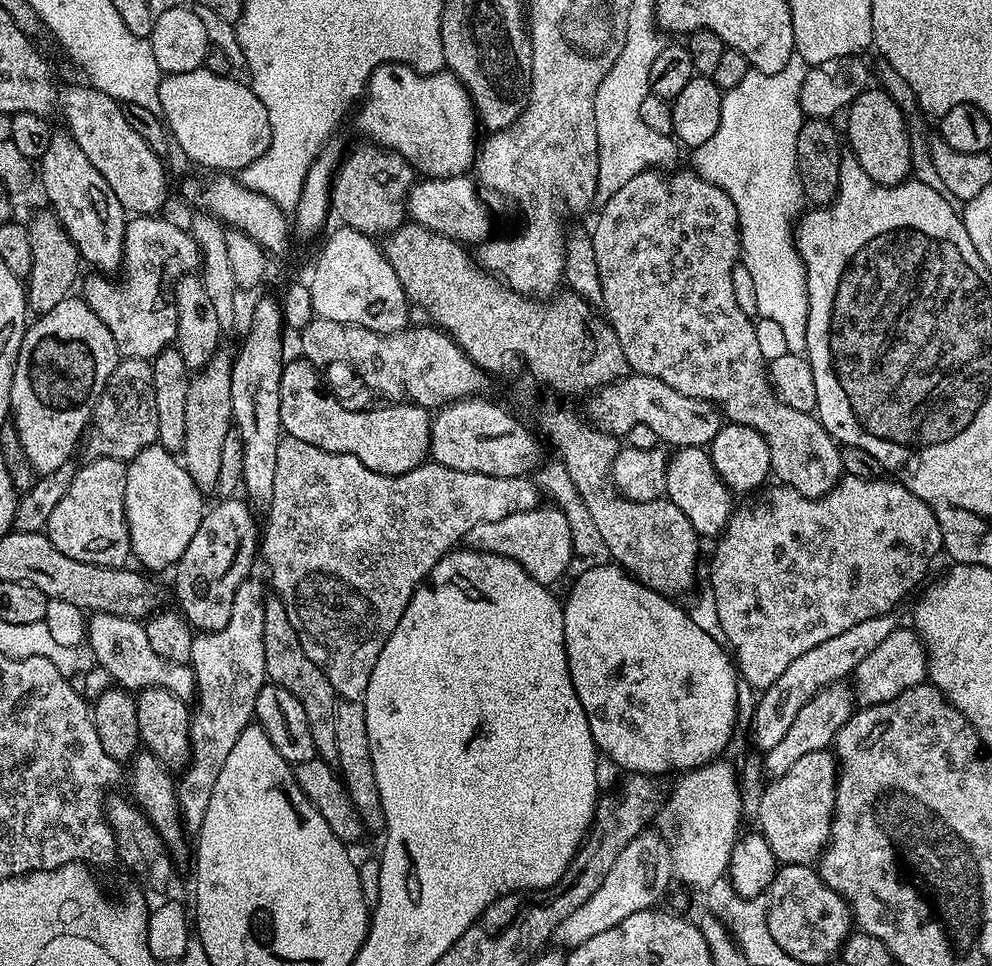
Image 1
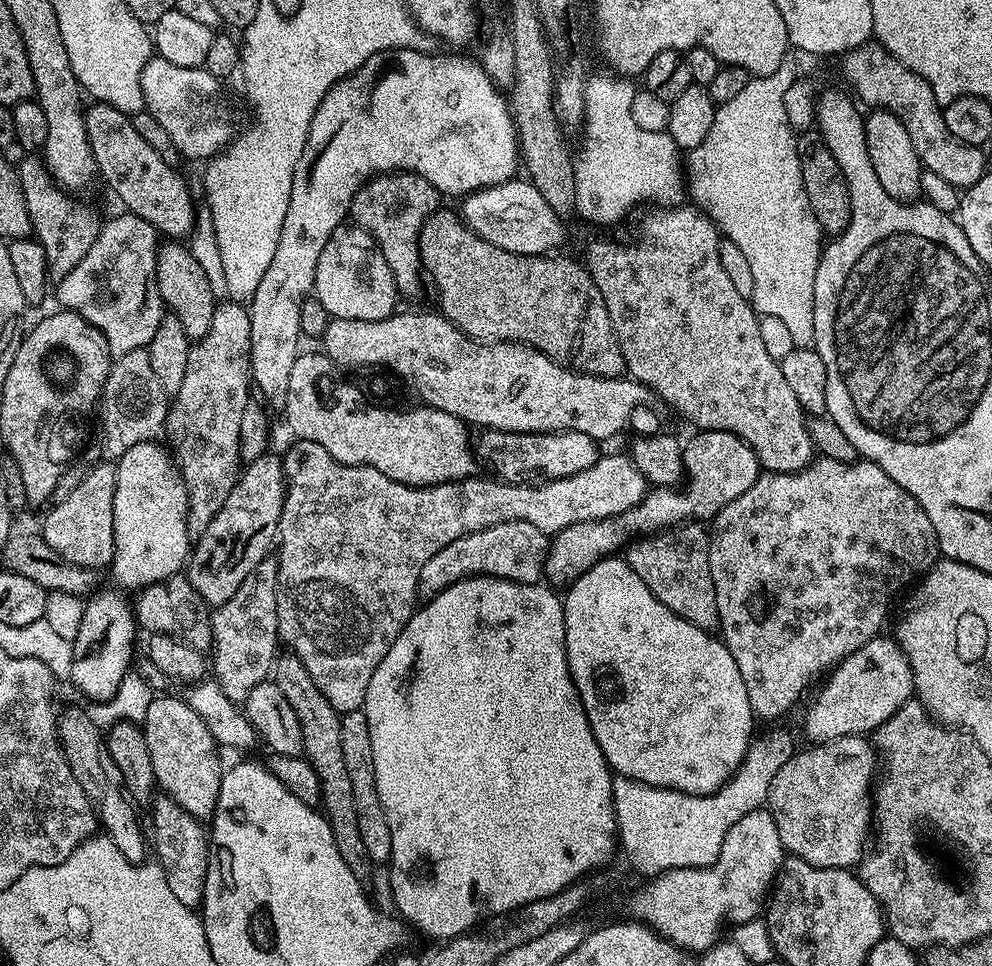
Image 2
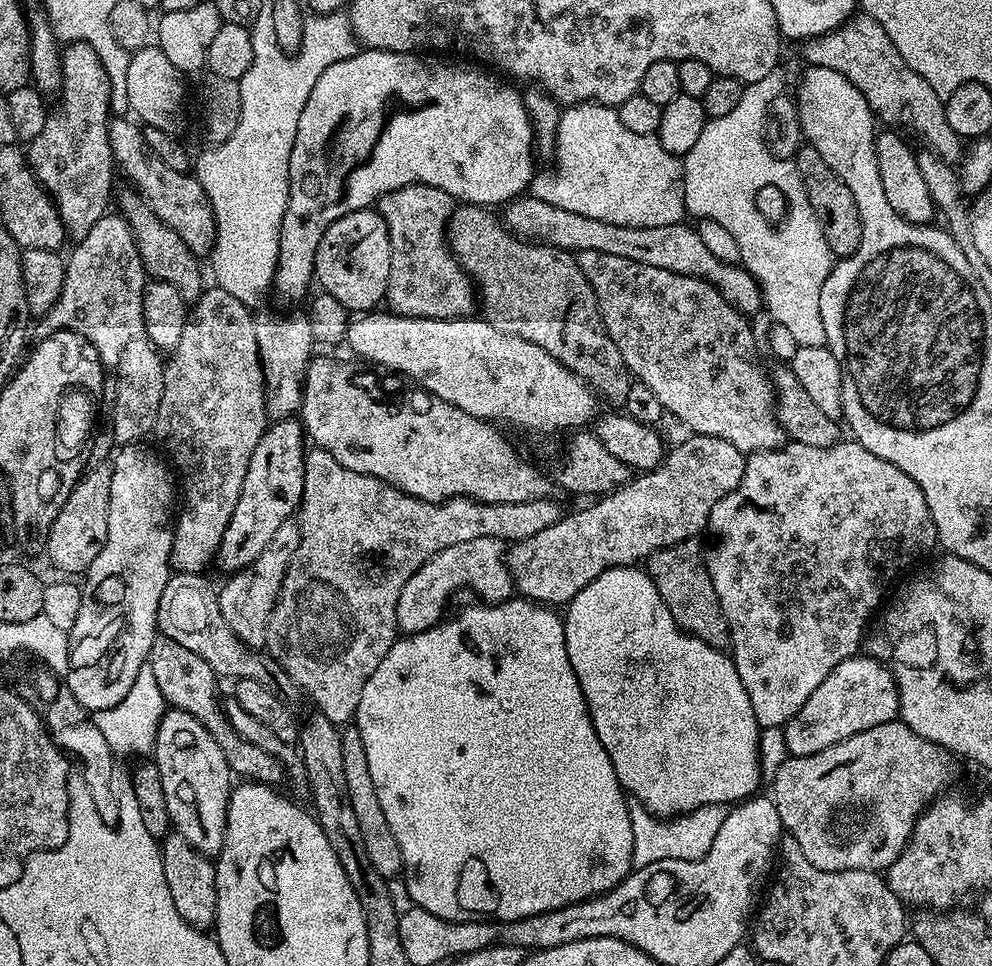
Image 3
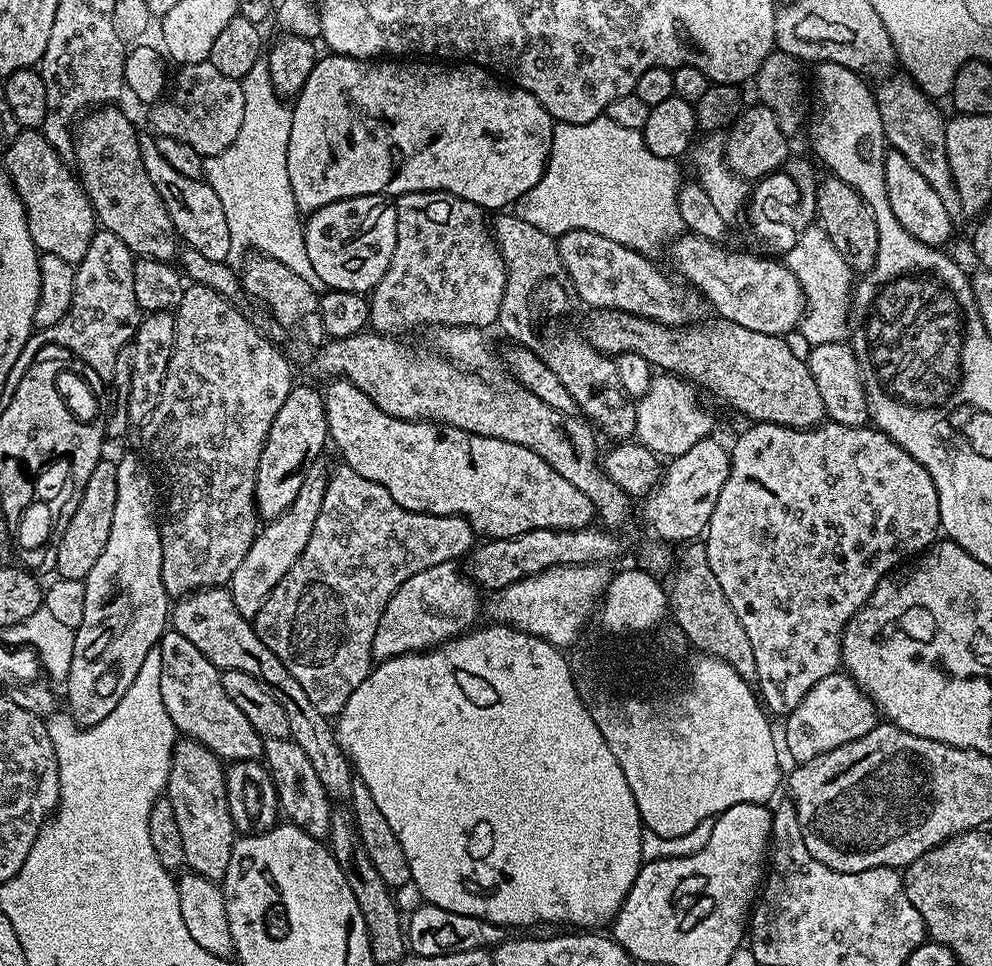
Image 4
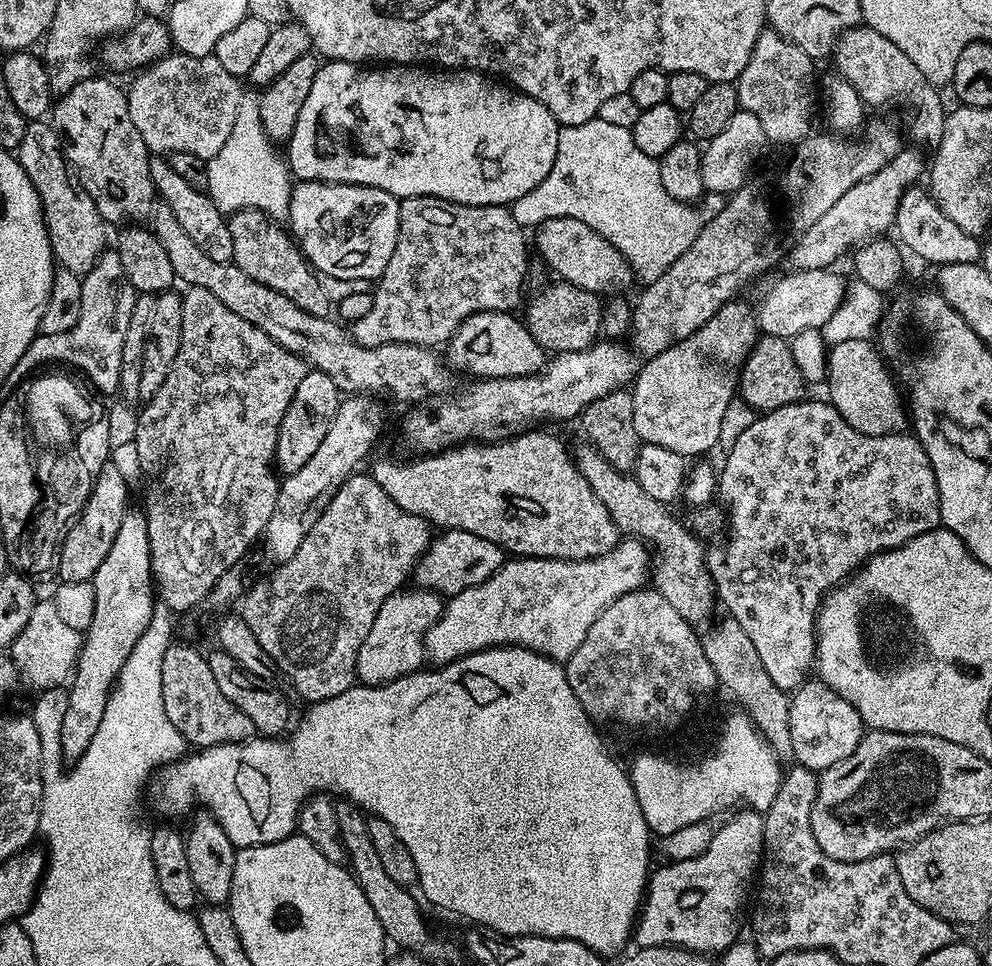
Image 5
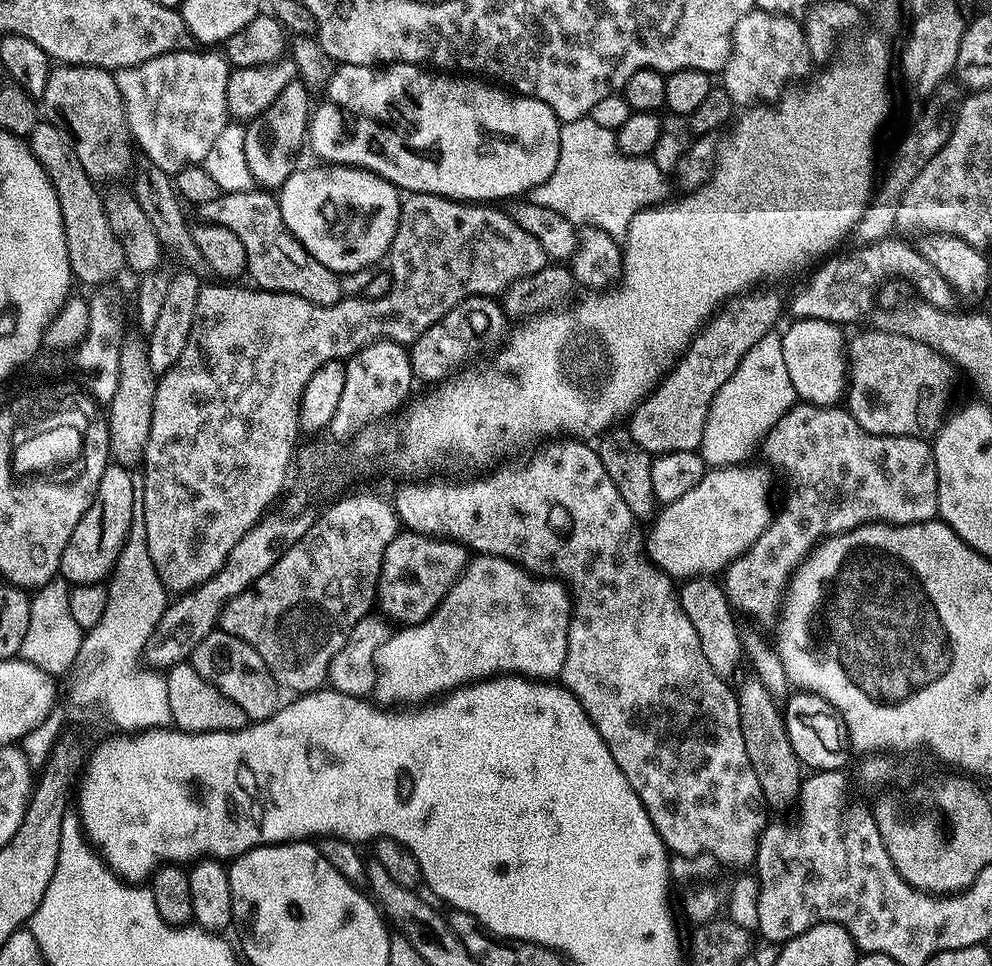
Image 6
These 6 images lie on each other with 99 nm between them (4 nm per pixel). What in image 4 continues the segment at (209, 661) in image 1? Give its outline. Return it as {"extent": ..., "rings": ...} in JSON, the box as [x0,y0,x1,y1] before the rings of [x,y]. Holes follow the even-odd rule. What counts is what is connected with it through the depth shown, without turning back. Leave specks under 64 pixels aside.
{"extent":[226,462,328,621],"rings":[[[317,462],[312,465],[308,472],[306,482],[302,482],[302,490],[298,490],[298,498],[290,502],[290,506],[278,518],[267,521],[257,531],[256,541],[246,550],[246,558],[234,570],[231,580],[226,587],[228,593],[234,598],[234,606],[238,608],[238,614],[242,614],[250,621],[255,621],[258,610],[266,606],[266,598],[286,578],[286,570],[298,562],[302,550],[306,550],[306,542],[310,542],[310,534],[314,534],[314,522],[318,522],[318,510],[322,510],[322,498],[326,494],[328,476],[323,463]]]}

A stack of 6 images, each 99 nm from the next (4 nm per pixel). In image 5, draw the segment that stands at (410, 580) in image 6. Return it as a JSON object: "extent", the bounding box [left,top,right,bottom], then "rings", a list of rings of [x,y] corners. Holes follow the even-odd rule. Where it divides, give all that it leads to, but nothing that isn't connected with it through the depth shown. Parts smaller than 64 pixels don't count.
{"extent":[414,528,505,598],"rings":[[[450,528],[437,535],[420,555],[420,561],[416,563],[414,584],[417,588],[451,598],[462,594],[462,590],[470,590],[470,586],[478,586],[478,582],[486,582],[486,578],[498,571],[505,559],[504,549],[494,542],[486,542],[486,538],[478,538],[478,534],[470,534],[466,530]]]}

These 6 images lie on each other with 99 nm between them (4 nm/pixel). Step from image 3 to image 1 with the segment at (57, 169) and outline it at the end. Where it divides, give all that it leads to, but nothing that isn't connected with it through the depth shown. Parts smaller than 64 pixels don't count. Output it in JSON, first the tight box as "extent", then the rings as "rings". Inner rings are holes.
{"extent":[26,210,82,317],"rings":[[[43,210],[33,220],[27,221],[30,234],[30,250],[34,250],[34,266],[26,277],[26,295],[28,297],[28,311],[33,317],[44,316],[58,302],[69,299],[73,295],[72,287],[81,279],[80,268],[82,261],[80,252],[74,242],[66,234],[59,218],[51,210]]]}

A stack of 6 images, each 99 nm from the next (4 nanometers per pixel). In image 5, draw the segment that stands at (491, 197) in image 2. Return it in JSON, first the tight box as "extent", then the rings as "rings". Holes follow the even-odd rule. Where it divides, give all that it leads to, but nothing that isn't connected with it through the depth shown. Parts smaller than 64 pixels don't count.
{"extent":[758,268,846,338],"rings":[[[815,268],[814,270],[806,270],[805,272],[797,272],[795,270],[787,273],[781,280],[776,280],[764,292],[764,297],[760,300],[760,308],[758,304],[758,326],[765,336],[782,336],[791,338],[811,328],[823,329],[826,322],[830,322],[830,318],[834,314],[834,310],[840,308],[840,303],[844,300],[846,291],[846,280],[836,273],[832,268]]]}

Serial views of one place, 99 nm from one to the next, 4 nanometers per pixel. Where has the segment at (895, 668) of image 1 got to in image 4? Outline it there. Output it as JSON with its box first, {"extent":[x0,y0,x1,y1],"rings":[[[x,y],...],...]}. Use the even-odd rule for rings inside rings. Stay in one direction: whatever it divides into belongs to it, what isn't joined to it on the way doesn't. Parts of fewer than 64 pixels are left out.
{"extent":[782,670,878,765],"rings":[[[837,670],[822,678],[802,702],[786,718],[788,724],[784,728],[782,744],[788,747],[790,755],[796,759],[797,765],[809,764],[822,754],[834,750],[838,746],[846,746],[846,742],[854,742],[854,738],[862,738],[862,734],[870,734],[878,723],[876,704],[865,692],[855,684],[852,677]]]}

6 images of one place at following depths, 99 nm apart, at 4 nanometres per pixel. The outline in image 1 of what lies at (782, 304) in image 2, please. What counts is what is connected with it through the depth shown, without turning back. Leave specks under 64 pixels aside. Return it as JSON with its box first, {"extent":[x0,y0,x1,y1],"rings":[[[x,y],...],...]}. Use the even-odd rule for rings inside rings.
{"extent":[690,58,809,354],"rings":[[[794,58],[786,62],[786,66],[778,70],[778,74],[762,74],[749,70],[746,78],[738,82],[738,86],[724,93],[722,119],[718,122],[716,133],[706,142],[702,142],[702,146],[693,148],[690,152],[691,167],[706,182],[726,190],[726,194],[730,194],[730,202],[734,202],[734,210],[738,210],[740,260],[746,266],[746,270],[750,270],[750,278],[754,278],[754,290],[758,294],[758,316],[778,322],[782,326],[788,351],[797,354],[808,351],[806,346],[806,324],[809,322],[808,287],[806,270],[800,251],[796,248],[794,231],[794,221],[801,215],[806,204],[796,165],[796,151],[798,130],[802,130],[806,119],[800,108],[800,95],[808,69],[808,63]]]}

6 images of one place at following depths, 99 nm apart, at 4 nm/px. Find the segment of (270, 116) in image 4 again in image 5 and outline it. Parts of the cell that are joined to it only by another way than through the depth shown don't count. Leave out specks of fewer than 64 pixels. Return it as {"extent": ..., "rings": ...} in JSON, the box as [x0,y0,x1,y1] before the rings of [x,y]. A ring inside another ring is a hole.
{"extent":[208,95,294,218],"rings":[[[241,95],[238,118],[234,118],[234,130],[230,138],[208,159],[208,187],[212,201],[220,211],[231,214],[243,208],[257,208],[273,218],[289,215],[290,198],[294,187],[293,177],[285,157],[276,153],[277,145],[268,139],[260,121],[260,102],[255,95]]]}

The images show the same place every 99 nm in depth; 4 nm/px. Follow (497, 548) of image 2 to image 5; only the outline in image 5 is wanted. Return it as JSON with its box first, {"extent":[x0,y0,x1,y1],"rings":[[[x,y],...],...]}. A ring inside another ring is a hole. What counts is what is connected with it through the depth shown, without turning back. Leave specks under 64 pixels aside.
{"extent":[356,587,445,687],"rings":[[[413,587],[390,594],[386,602],[378,610],[378,618],[374,618],[374,626],[370,626],[370,634],[366,634],[366,642],[362,642],[362,650],[358,650],[356,663],[356,679],[360,684],[370,687],[389,684],[399,676],[407,676],[409,672],[419,672],[426,664],[424,639],[444,613],[445,601],[438,592],[428,592],[424,588]]]}

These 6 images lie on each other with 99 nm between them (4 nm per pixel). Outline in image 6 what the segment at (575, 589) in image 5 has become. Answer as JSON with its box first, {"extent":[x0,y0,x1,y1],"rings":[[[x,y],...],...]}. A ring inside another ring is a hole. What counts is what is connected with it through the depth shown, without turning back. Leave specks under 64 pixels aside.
{"extent":[374,466,774,706],"rings":[[[733,466],[731,468],[712,468],[705,471],[702,482],[698,482],[698,486],[694,486],[694,490],[689,490],[687,494],[682,494],[682,498],[678,498],[678,502],[670,502],[663,505],[659,510],[660,513],[656,516],[656,521],[652,524],[652,529],[647,529],[646,532],[646,556],[657,568],[660,568],[667,576],[673,578],[695,578],[698,576],[711,577],[713,574],[720,574],[727,569],[729,564],[734,563],[736,559],[747,548],[754,546],[754,542],[758,537],[768,529],[774,515],[774,508],[768,505],[768,480],[762,473],[748,468],[749,466]],[[477,555],[469,561],[468,567],[464,570],[464,575],[457,578],[443,602],[424,621],[420,624],[409,624],[396,630],[400,632],[393,631],[389,635],[388,641],[380,647],[376,655],[378,673],[376,691],[374,693],[375,699],[384,706],[394,706],[399,702],[428,702],[433,698],[439,697],[441,694],[451,692],[453,688],[460,688],[464,684],[471,684],[477,680],[486,680],[501,674],[515,674],[534,680],[551,681],[553,678],[559,677],[562,666],[566,662],[568,631],[570,630],[573,613],[573,597],[570,595],[569,589],[561,581],[555,578],[537,578],[533,573],[520,567],[519,564],[510,562],[501,556]]]}

